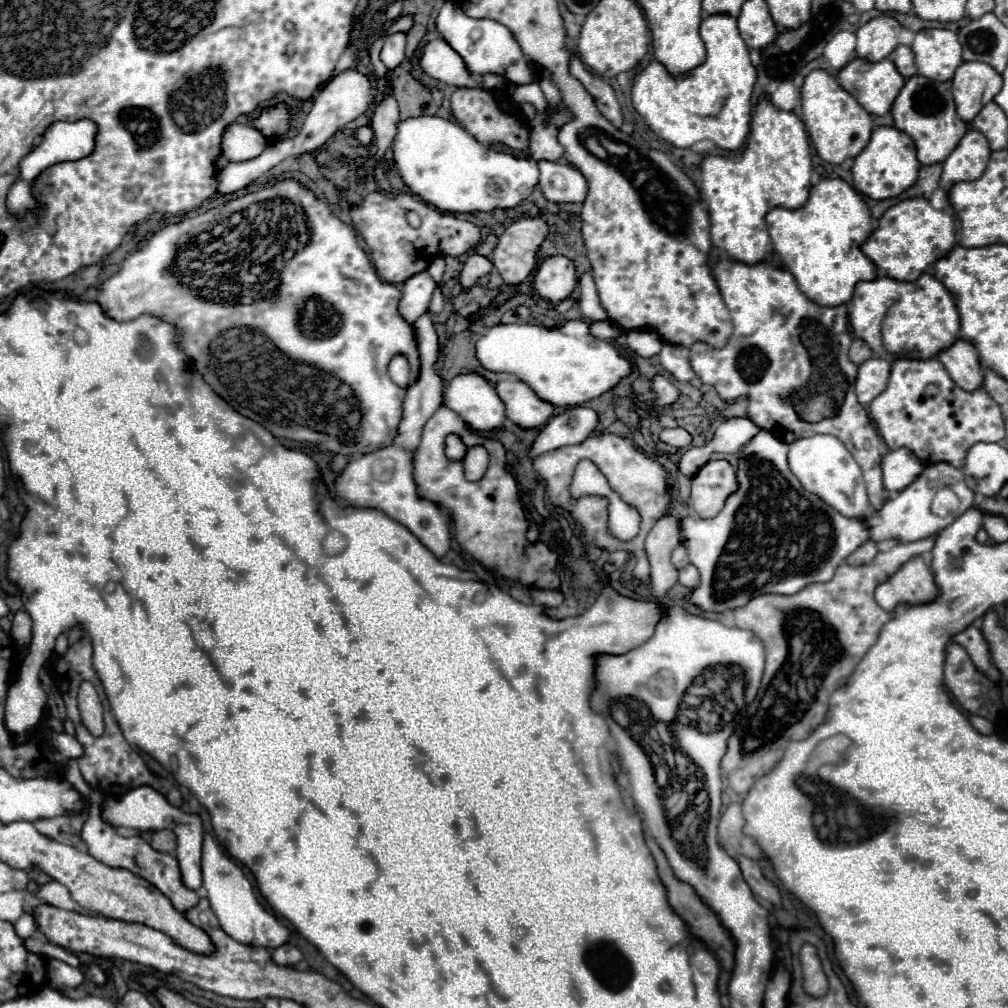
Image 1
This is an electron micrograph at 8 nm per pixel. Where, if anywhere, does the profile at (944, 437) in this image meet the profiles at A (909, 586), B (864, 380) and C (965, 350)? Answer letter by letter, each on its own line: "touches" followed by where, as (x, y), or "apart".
A: apart
B: touches (885, 386)
C: touches (953, 380)

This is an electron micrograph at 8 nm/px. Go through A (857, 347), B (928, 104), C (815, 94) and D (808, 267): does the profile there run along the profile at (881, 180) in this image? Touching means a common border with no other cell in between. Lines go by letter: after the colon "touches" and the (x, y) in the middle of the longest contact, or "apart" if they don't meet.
A: apart
B: touches (911, 139)
C: touches (866, 145)
D: touches (858, 191)

